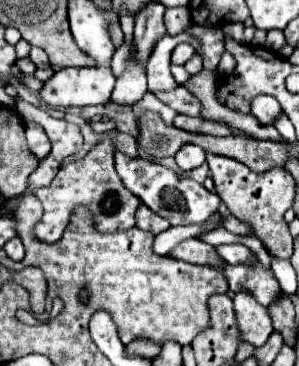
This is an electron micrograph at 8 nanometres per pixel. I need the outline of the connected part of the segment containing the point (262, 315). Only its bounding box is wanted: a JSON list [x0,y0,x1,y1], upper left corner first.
[234,292,274,348]

